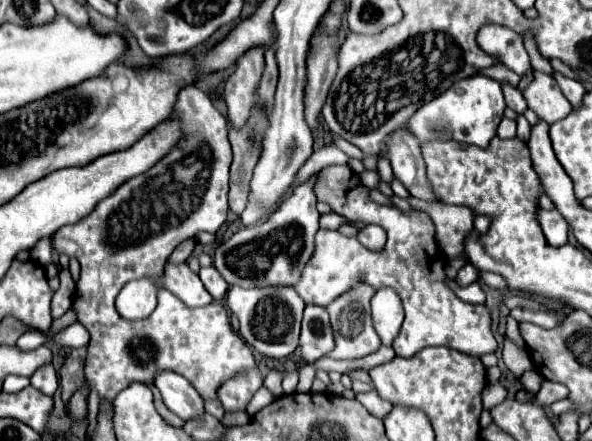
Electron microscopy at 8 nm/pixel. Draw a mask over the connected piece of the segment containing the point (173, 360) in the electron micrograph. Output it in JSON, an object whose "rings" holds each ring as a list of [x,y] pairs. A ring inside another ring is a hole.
{"rings":[[[185,85],[177,93],[177,101],[171,115],[177,115],[177,121],[183,129],[183,137],[171,149],[171,153],[167,153],[163,161],[157,161],[153,169],[149,169],[145,175],[137,175],[125,181],[109,197],[97,203],[93,213],[89,213],[87,217],[83,217],[73,225],[61,227],[51,239],[53,247],[59,253],[79,259],[81,275],[77,281],[77,293],[71,309],[75,311],[77,321],[85,325],[87,331],[91,333],[91,341],[87,345],[87,359],[85,359],[85,387],[79,389],[69,399],[67,405],[69,415],[77,423],[83,423],[87,419],[87,399],[91,389],[97,389],[101,401],[107,401],[111,405],[117,393],[121,393],[121,389],[127,389],[131,383],[153,385],[153,377],[159,371],[169,369],[181,373],[201,393],[203,399],[217,399],[217,389],[227,379],[245,373],[249,369],[257,369],[257,361],[251,347],[231,329],[229,315],[221,303],[209,303],[207,307],[187,307],[173,293],[159,287],[157,291],[159,303],[149,317],[137,321],[125,321],[115,309],[115,297],[119,295],[125,283],[145,277],[161,279],[169,253],[181,241],[191,239],[197,231],[217,233],[219,227],[227,221],[227,211],[229,211],[227,181],[229,181],[229,161],[231,161],[227,119],[215,109],[211,99],[195,85]]]}

